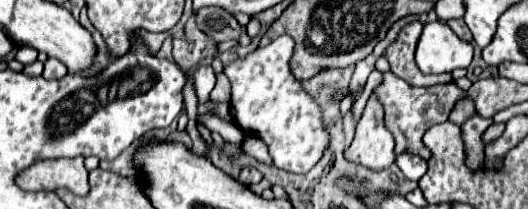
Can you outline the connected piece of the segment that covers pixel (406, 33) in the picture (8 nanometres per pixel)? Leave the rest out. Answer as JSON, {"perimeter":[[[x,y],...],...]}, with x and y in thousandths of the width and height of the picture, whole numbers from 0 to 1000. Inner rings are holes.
{"perimeter":[[[782,100],[778,120],[771,120],[756,158],[752,196],[733,225],[729,273],[741,301],[741,340],[752,368],[759,368],[763,388],[771,388],[775,407],[786,407],[786,416],[813,416],[813,407],[828,407],[828,397],[854,397],[858,388],[854,349],[801,359],[790,330],[782,254],[786,254],[786,215],[790,215],[790,187],[797,167],[797,139],[801,139],[801,120],[794,100]]]}

